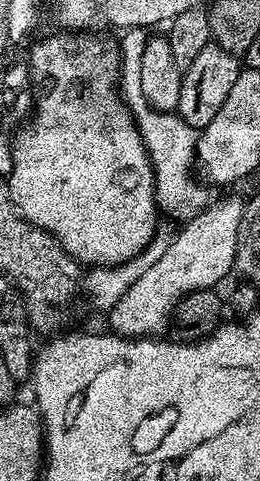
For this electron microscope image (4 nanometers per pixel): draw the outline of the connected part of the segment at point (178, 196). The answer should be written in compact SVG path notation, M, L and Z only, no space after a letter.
M151 109L149 112L149 120L146 126L140 126L141 134L145 137L145 146L149 152L150 158L152 158L152 164L153 164L153 174L154 174L154 180L156 182L156 200L157 200L157 206L160 210L160 213L162 215L167 214L169 217L177 220L178 223L185 223L189 220L193 220L194 217L198 216L199 213L204 212L207 210L207 208L210 207L211 201L209 201L209 194L208 192L195 180L193 176L193 170L195 174L195 167L197 164L197 145L200 142L200 133L198 132L198 129L195 129L191 127L189 123L187 123L184 119L180 117L180 115L177 115L176 113L167 113L167 112L159 112L155 109Z

